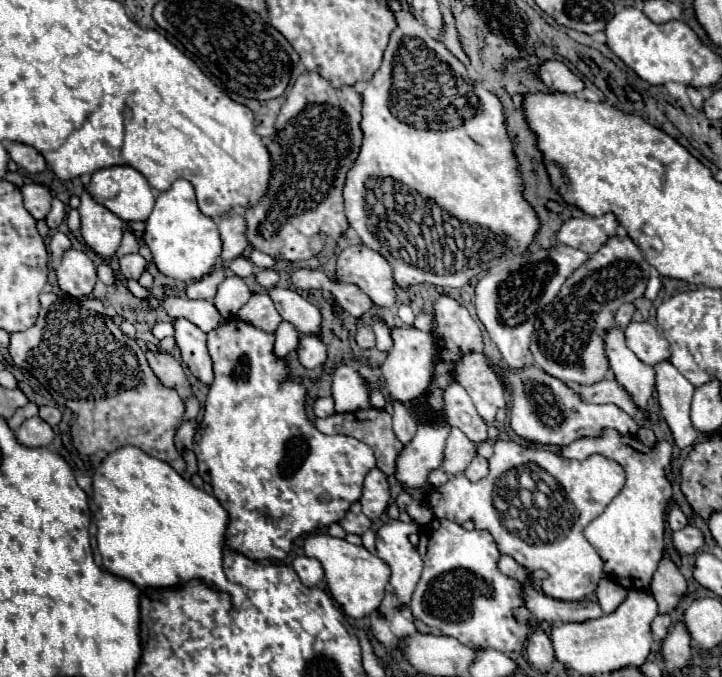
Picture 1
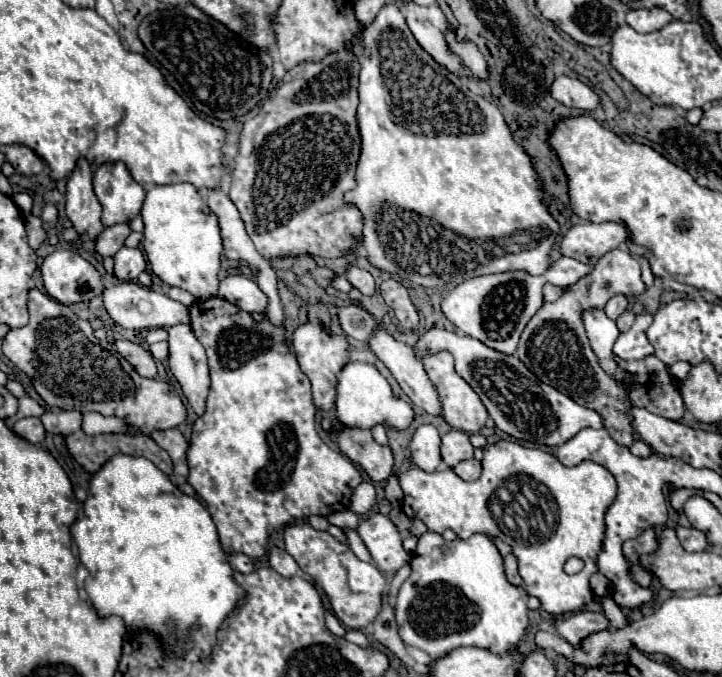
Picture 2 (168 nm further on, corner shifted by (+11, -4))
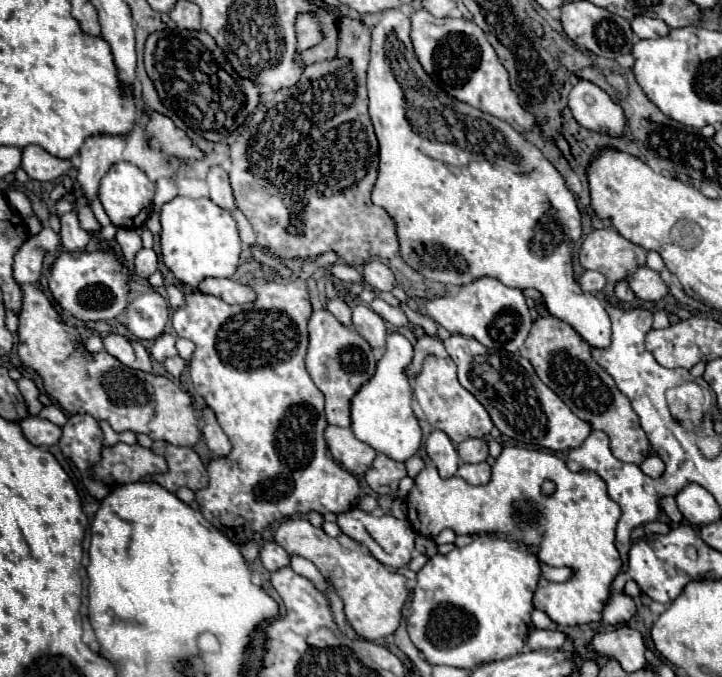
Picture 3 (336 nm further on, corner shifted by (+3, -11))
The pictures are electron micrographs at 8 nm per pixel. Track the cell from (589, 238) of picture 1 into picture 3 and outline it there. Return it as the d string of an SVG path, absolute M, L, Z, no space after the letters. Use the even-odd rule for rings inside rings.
M599 229L585 237L579 249L579 263L585 269L601 271L607 283L615 285L629 271L645 265L645 255L647 251L643 247L627 241L617 231Z

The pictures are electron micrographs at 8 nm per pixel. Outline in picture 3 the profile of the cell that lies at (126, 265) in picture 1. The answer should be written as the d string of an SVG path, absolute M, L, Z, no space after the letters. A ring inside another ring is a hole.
M141 249L135 255L133 269L135 269L135 275L139 275L141 279L149 279L149 275L153 275L157 271L157 255L155 255L155 251L153 249Z

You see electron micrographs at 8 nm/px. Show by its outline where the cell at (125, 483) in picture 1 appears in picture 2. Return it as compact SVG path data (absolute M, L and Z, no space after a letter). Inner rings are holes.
M113 456L113 460L109 460L91 478L89 498L85 500L85 516L93 520L95 526L87 526L91 528L87 530L89 538L83 538L81 544L85 540L95 542L93 550L81 548L81 564L89 570L85 590L89 592L89 600L99 616L117 615L124 620L125 628L133 632L147 630L159 636L159 630L163 630L159 640L163 642L165 654L183 656L189 648L199 646L201 660L207 660L213 650L217 630L237 608L237 602L245 596L245 590L233 580L233 568L221 548L217 528L205 506L195 498L181 494L153 462L133 456Z

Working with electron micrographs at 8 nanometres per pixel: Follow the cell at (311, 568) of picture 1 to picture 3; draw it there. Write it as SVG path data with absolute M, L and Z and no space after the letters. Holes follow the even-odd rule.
M269 541L261 547L261 563L267 571L279 571L283 567L289 567L289 555L283 547L279 547L275 541Z

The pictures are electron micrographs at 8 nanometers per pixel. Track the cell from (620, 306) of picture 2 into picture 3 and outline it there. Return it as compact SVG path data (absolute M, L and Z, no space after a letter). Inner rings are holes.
M619 281L619 283L615 285L615 297L617 297L619 303L631 303L631 301L635 299L635 293L629 289L627 283Z

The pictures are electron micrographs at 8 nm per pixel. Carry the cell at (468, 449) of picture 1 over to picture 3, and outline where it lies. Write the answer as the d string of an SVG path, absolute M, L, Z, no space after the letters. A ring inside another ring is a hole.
M465 439L457 443L457 453L463 463L481 463L487 459L487 443L483 439Z

